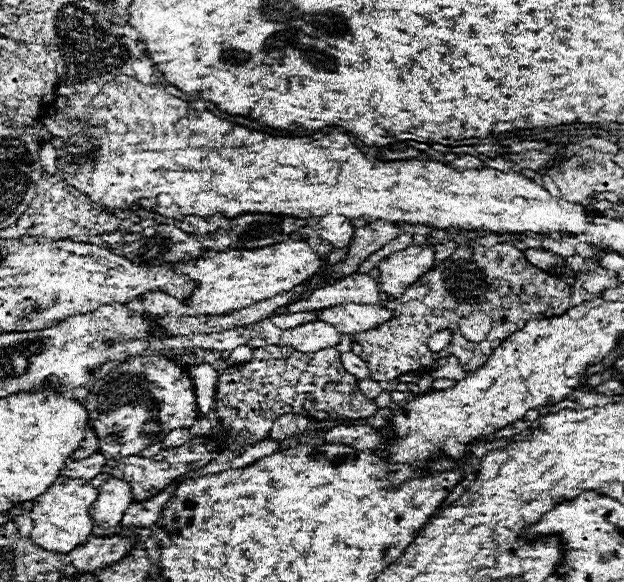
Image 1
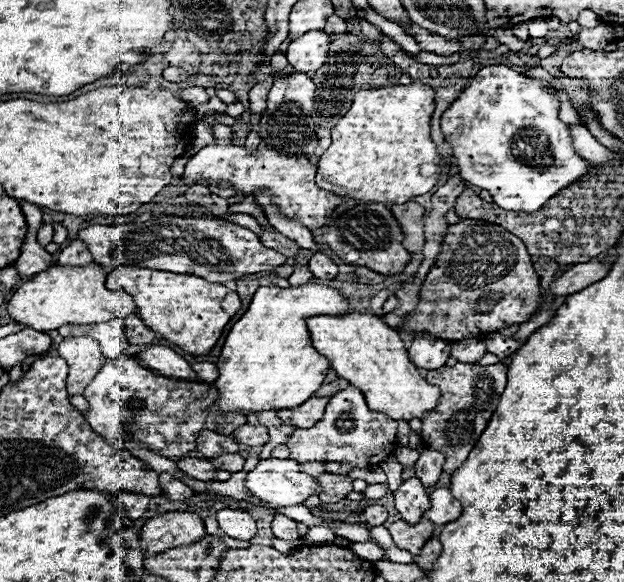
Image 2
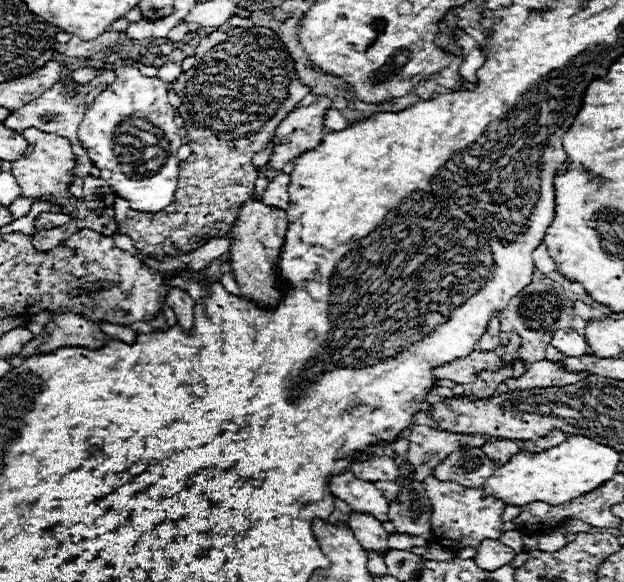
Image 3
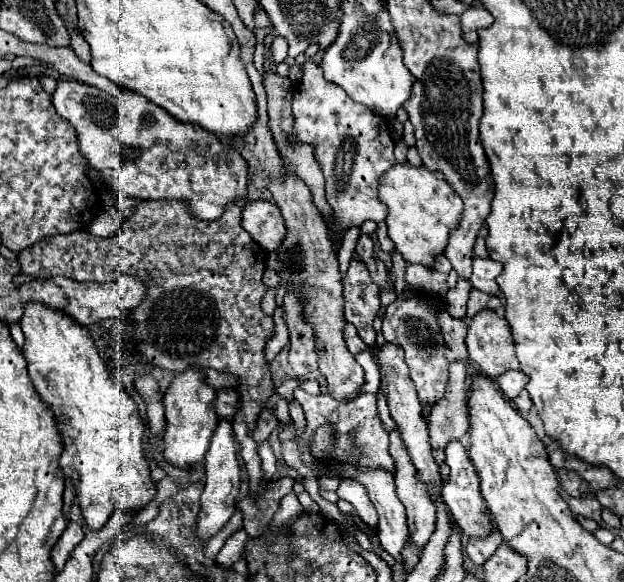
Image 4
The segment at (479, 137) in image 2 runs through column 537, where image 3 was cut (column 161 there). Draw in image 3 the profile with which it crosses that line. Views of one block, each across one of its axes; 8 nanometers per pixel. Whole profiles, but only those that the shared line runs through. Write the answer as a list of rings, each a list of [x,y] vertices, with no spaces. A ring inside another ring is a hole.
[[[108,52],[102,60],[114,70],[116,80],[86,112],[78,138],[116,196],[128,200],[130,208],[138,212],[160,212],[178,190],[176,152],[182,146],[182,132],[174,124],[176,108],[168,102],[168,84],[142,76],[136,66],[126,66],[116,52]]]

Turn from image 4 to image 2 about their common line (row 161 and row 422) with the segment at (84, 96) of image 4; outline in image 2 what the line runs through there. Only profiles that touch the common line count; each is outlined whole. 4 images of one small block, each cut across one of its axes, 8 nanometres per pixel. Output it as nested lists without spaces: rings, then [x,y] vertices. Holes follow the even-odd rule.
[[[120,356],[116,360],[106,360],[102,370],[86,386],[84,398],[88,400],[88,412],[84,418],[90,428],[112,446],[116,440],[130,440],[146,444],[148,450],[166,458],[184,456],[196,450],[196,436],[200,430],[210,428],[230,436],[234,428],[246,424],[244,412],[206,412],[218,398],[218,392],[214,388],[204,388],[204,396],[200,390],[200,382],[168,378],[140,366],[136,356]]]

